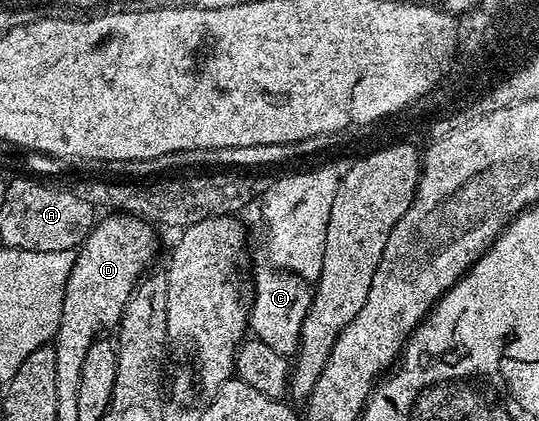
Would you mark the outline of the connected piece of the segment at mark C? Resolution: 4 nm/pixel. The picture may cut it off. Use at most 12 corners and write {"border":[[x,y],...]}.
{"border":[[256,272],[250,332],[292,358],[312,305],[309,281]]}

